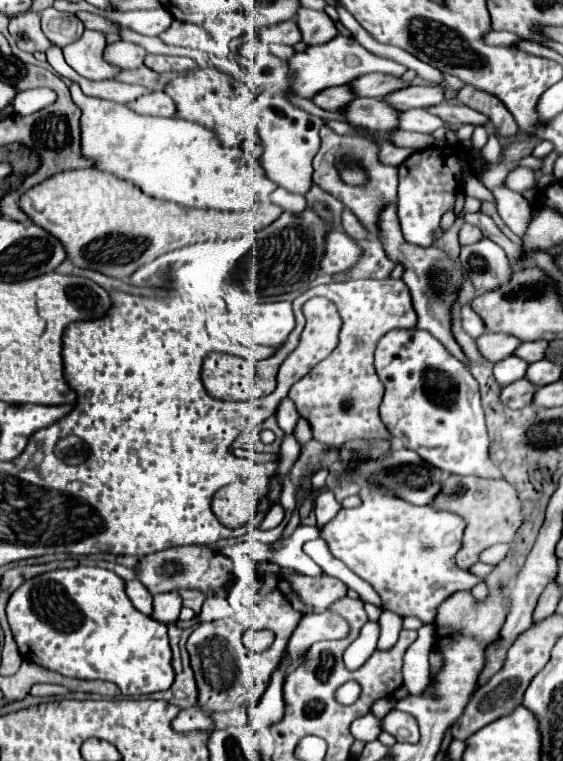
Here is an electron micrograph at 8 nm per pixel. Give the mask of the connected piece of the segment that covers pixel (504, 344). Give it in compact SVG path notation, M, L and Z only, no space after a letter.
M485 333L477 339L477 345L485 359L489 359L491 363L497 363L513 355L515 349L521 345L521 339L507 333Z

